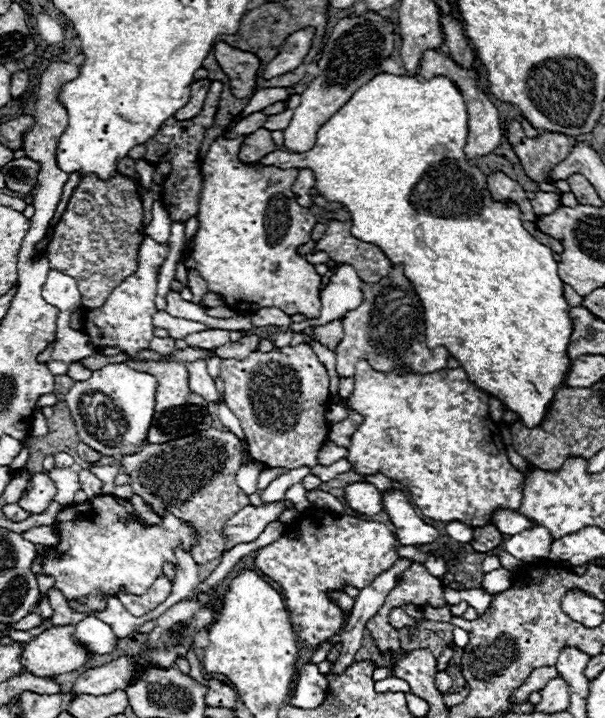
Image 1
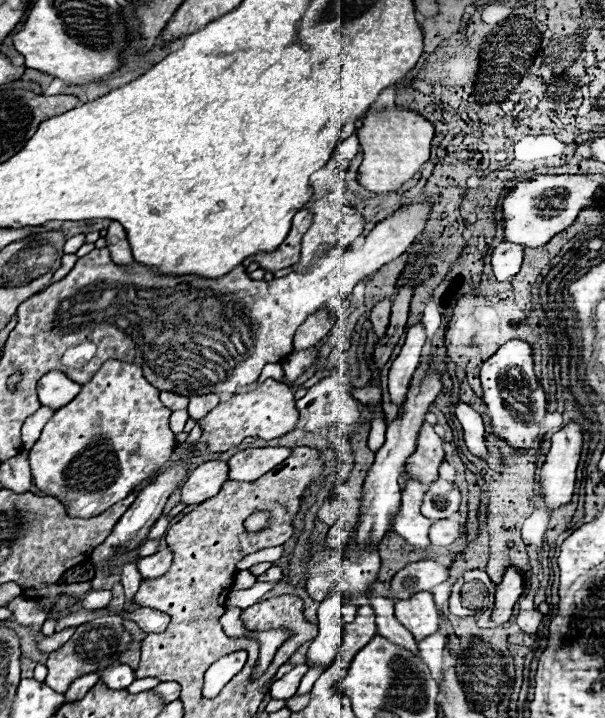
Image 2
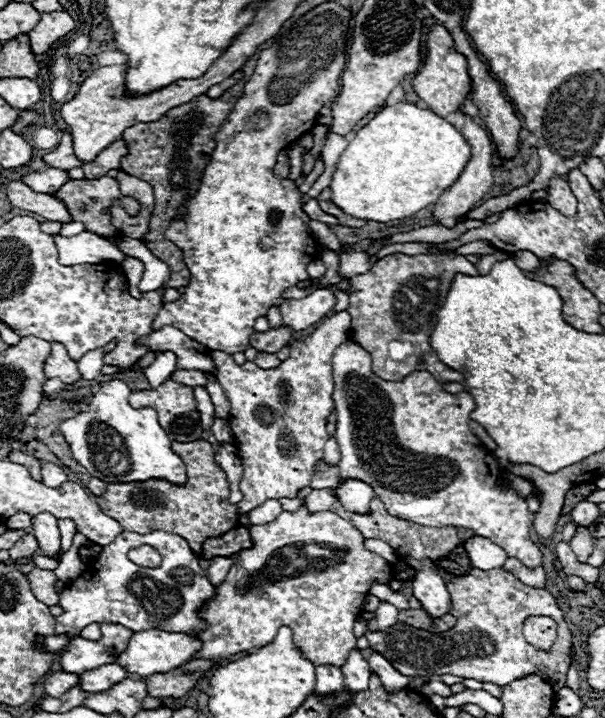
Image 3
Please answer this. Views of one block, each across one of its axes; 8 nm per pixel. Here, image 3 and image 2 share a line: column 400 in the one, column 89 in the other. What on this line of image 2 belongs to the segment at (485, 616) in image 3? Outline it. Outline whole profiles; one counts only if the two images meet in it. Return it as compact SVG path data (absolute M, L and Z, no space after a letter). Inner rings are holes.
M100 616L92 622L86 622L86 624L78 626L78 638L70 638L70 648L54 650L54 654L48 656L46 684L52 690L58 690L60 694L64 694L76 678L90 674L90 672L102 672L108 666L112 666L120 658L120 654L130 648L132 642L134 642L134 638L128 630L124 630L120 616Z

